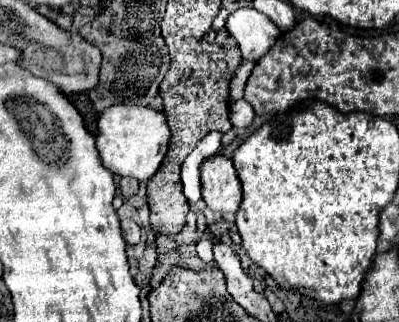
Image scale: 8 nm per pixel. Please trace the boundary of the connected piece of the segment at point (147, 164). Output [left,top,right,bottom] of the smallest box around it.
[97,104,169,180]

